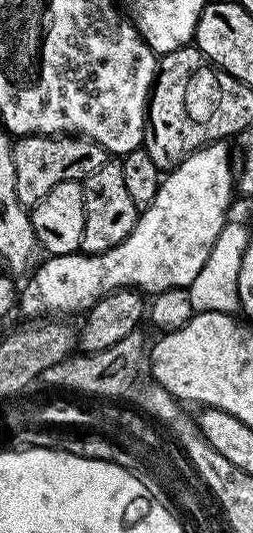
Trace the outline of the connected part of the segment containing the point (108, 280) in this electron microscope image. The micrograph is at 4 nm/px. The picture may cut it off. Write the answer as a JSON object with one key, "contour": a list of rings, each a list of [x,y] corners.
{"contour":[[[219,141],[217,143],[207,143],[205,147],[199,149],[199,151],[194,151],[190,154],[184,162],[182,162],[179,167],[175,167],[173,171],[169,172],[163,178],[160,189],[156,193],[154,200],[144,208],[144,210],[139,214],[136,225],[132,229],[132,233],[128,233],[128,237],[124,237],[124,241],[120,241],[120,245],[116,245],[112,249],[108,249],[103,253],[103,255],[88,255],[85,253],[75,253],[73,255],[52,255],[43,258],[41,262],[33,268],[32,274],[26,280],[30,279],[21,288],[17,306],[22,307],[22,311],[26,315],[34,315],[30,317],[54,317],[54,315],[59,311],[60,316],[68,317],[64,315],[70,315],[73,311],[79,311],[79,313],[85,313],[89,311],[90,307],[96,302],[100,301],[100,297],[104,297],[108,293],[113,291],[118,291],[121,287],[133,287],[143,293],[157,293],[163,291],[164,289],[172,289],[173,287],[184,287],[189,288],[190,283],[196,280],[196,275],[200,273],[200,269],[204,266],[204,261],[208,259],[209,253],[212,252],[212,247],[216,243],[216,237],[219,236],[220,231],[223,226],[228,222],[228,215],[226,215],[226,210],[230,207],[230,198],[235,198],[236,192],[234,189],[234,181],[236,178],[235,168],[232,166],[232,159],[230,163],[230,151],[226,148],[227,144],[225,142]]]}

